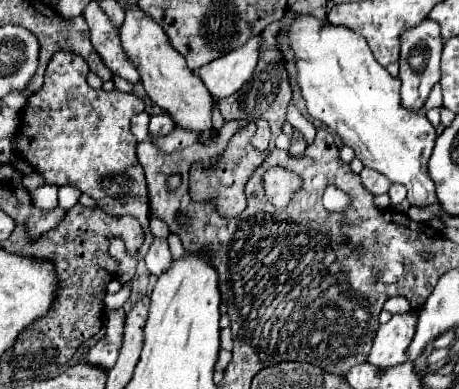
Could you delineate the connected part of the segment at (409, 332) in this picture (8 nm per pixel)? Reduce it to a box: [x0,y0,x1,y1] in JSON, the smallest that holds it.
[368,314,416,370]

